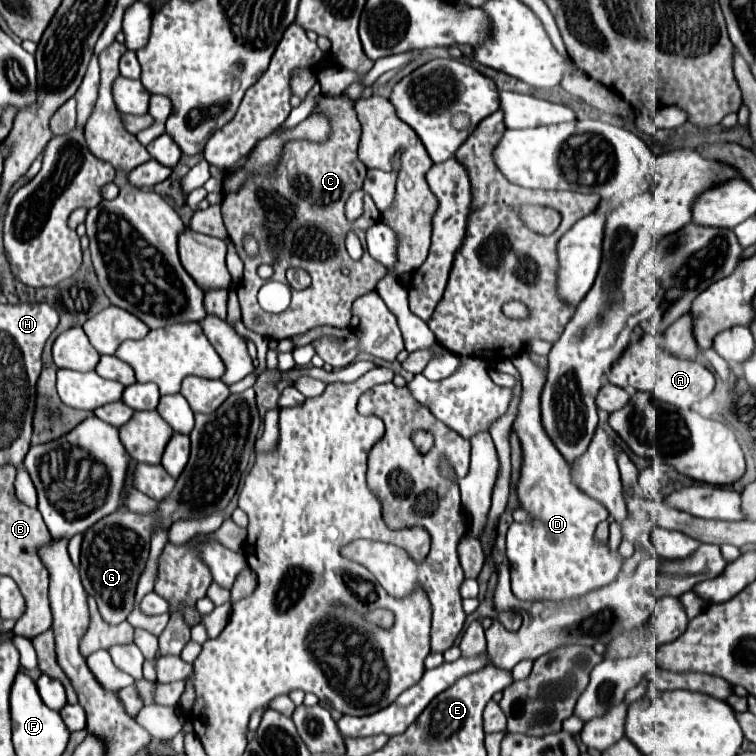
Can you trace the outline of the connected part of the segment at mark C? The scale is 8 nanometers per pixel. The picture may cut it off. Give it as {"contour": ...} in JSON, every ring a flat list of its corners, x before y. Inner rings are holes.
{"contour":[[318,94,312,112,328,116,332,128,328,140,290,140,290,144,284,144,278,172,274,172,274,176,254,176,254,180,246,180,238,192,226,192,222,198,222,216,228,236,234,240,244,262,244,276,236,288,242,306,242,322,248,330,274,340,292,338,324,324,348,328,352,302,362,294,372,292,378,280,386,276,386,268,366,252,366,246,360,260,352,260,344,248,348,230,354,230,356,236,364,240,366,230,380,220,380,212,370,196,364,196,364,214,358,220,348,222,344,216,348,196,354,190,360,190,366,178,366,166,358,160,362,130,354,112,354,100,344,94],[244,236,252,236,258,242,256,256,244,254],[260,264,270,264,274,268,272,280,284,280,284,270,292,266,304,268,310,274,312,284,306,290,292,290,292,302,284,312,262,312,256,300,256,294,264,284,256,274],[342,266,350,270,348,276,340,274],[256,318,260,322,254,322]]}

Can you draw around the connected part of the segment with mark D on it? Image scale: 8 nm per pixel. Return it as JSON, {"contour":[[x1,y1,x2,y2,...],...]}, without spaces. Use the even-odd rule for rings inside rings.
{"contour":[[520,352,518,356,510,358,516,370,520,372,522,378,522,394,520,394,520,404,518,404,518,414,512,424,512,432,518,436,520,446,522,446,522,468,520,468,520,480,516,484,516,494,520,508,530,516,530,522,514,522,508,528,506,536,506,556,510,560,510,578,512,578,512,594,518,600,566,600,566,598,576,598,582,596,590,590,608,586,610,582,616,580,622,558,618,556,616,550,608,550,608,546,600,546,594,540,594,530,596,526,608,518,606,508,596,502,594,498,586,496,580,492,570,478,570,466,558,452,558,448,552,444,548,438,542,418,540,418,540,392,546,382,546,370,532,362,528,352]]}

